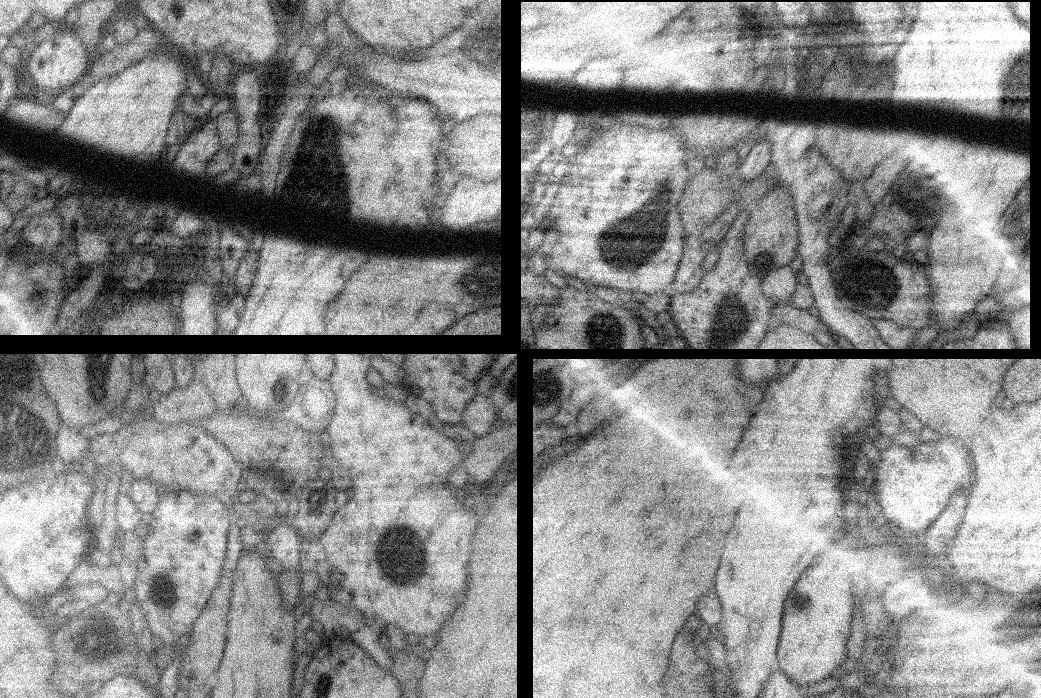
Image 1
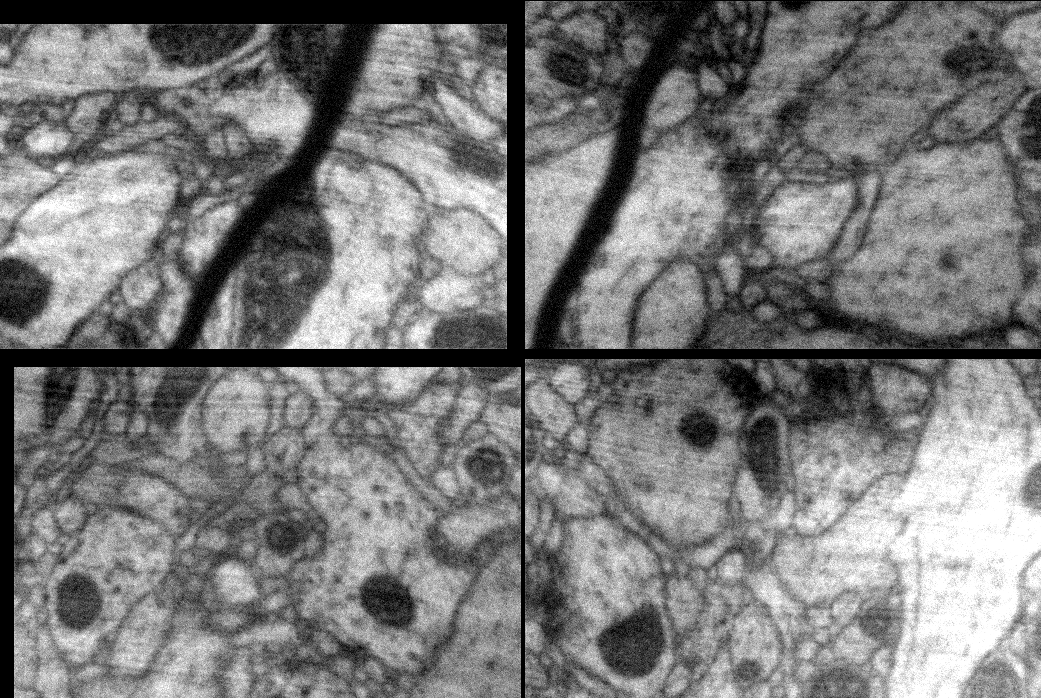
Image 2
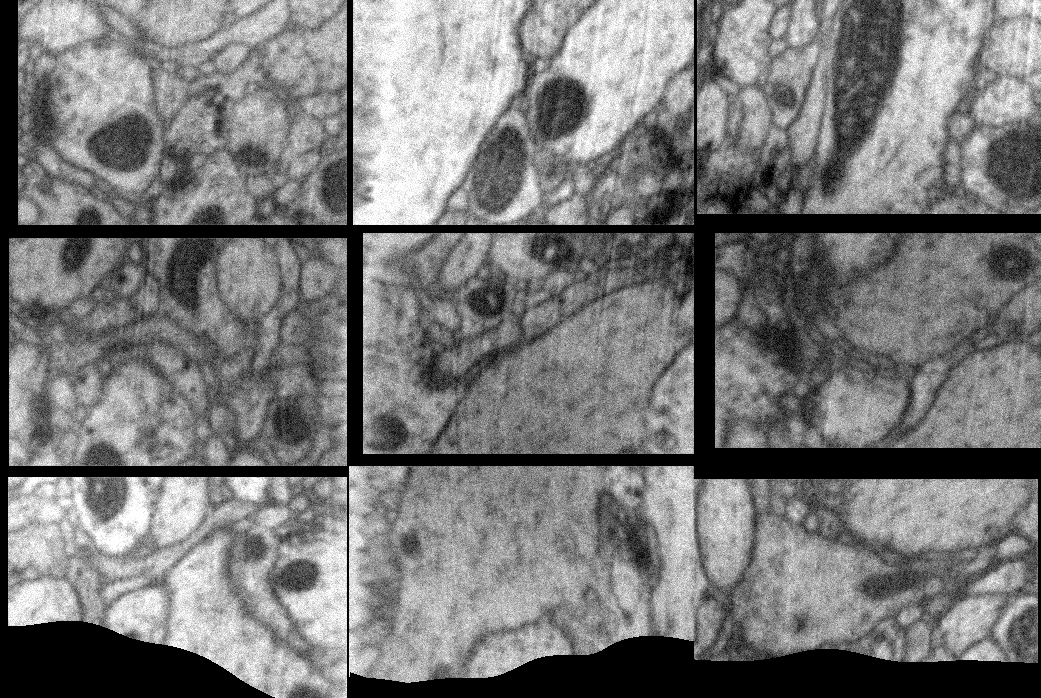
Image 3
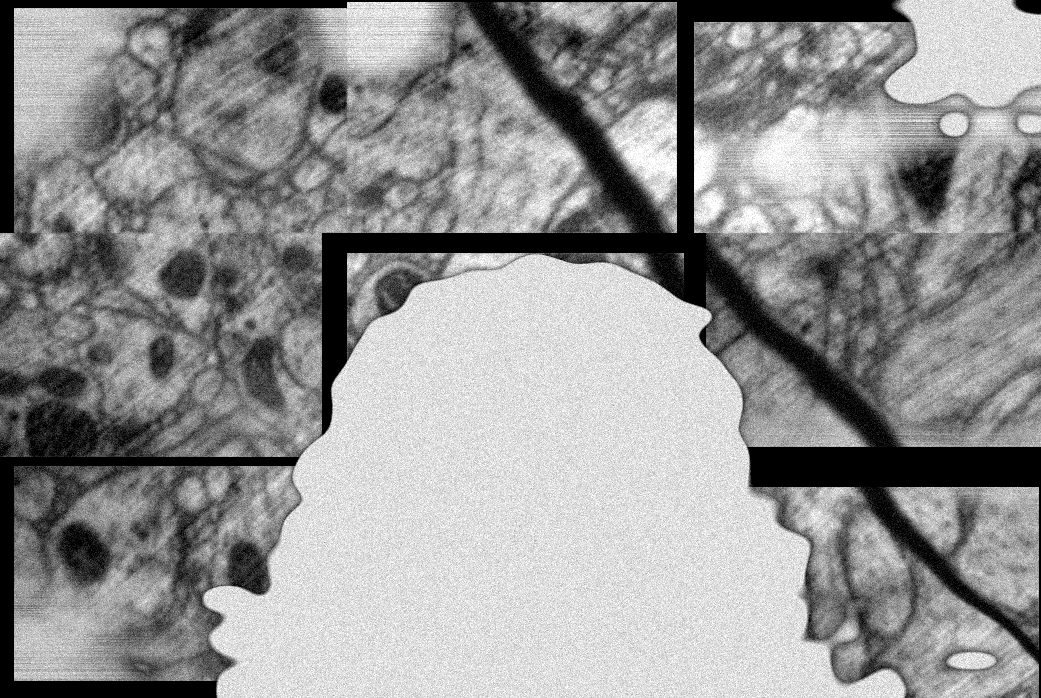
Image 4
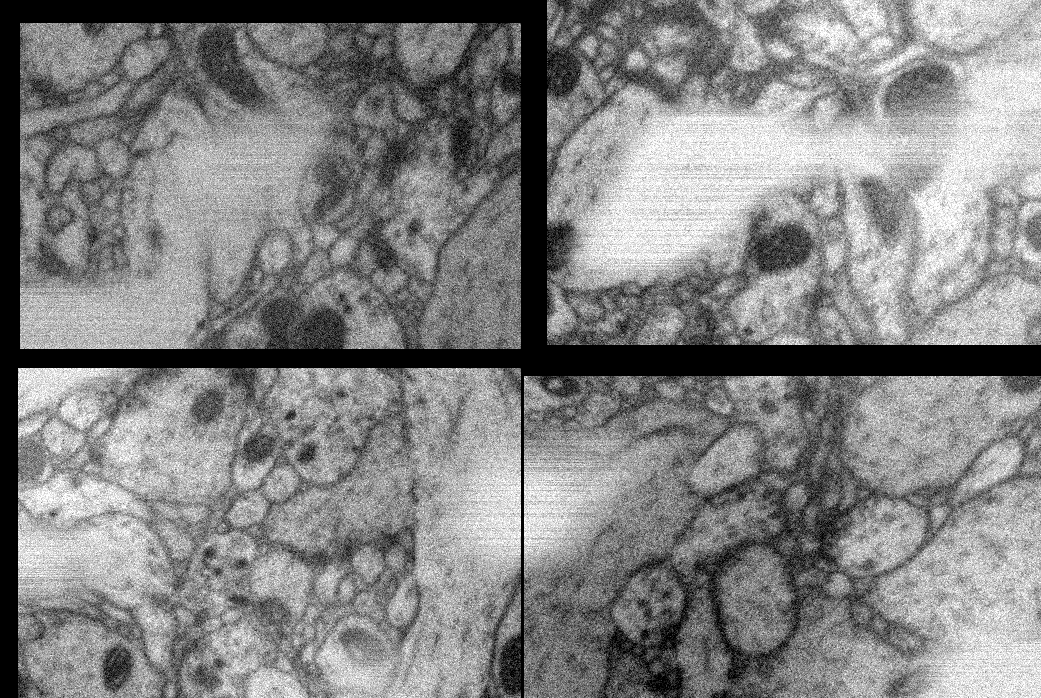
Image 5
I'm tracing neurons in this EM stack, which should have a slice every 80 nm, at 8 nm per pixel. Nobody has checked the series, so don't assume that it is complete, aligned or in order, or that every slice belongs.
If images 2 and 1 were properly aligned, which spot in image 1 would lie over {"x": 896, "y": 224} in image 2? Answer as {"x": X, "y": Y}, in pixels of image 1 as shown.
{"x": 995, "y": 489}

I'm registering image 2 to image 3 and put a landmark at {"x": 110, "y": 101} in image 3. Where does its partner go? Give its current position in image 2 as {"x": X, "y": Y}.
{"x": 623, "y": 600}

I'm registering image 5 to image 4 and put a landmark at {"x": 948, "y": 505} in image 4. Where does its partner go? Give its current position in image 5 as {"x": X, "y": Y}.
{"x": 921, "y": 528}

